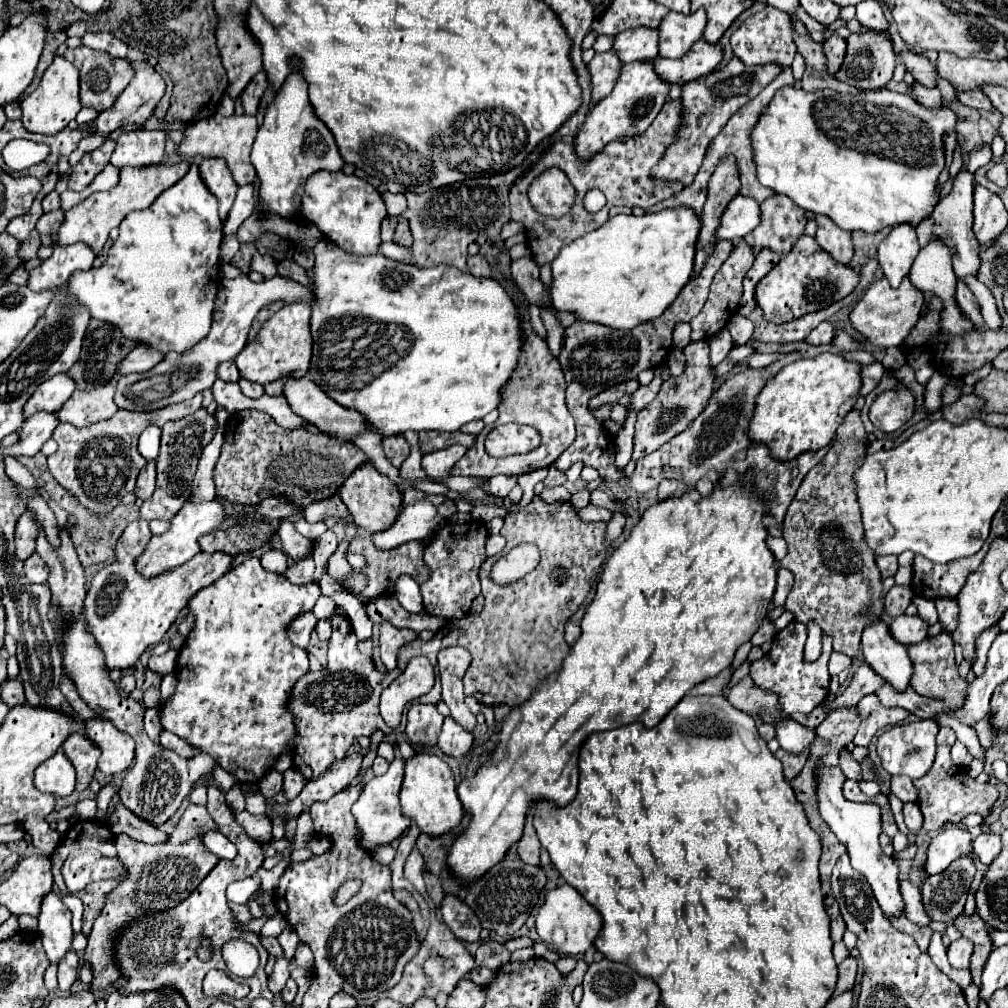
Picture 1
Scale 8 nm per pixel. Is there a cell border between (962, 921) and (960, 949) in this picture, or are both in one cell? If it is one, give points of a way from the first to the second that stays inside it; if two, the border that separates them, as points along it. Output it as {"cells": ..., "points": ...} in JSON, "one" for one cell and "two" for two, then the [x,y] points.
{"cells":"two","points":[[962,937],[966,938],[967,940],[970,940],[970,943],[973,943],[974,946],[974,950],[970,959],[969,969]]}

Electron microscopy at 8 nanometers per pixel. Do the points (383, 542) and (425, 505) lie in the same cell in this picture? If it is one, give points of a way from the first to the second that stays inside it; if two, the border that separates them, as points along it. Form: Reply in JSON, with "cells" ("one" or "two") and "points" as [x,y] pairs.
{"cells":"one","points":[[396,534]]}

